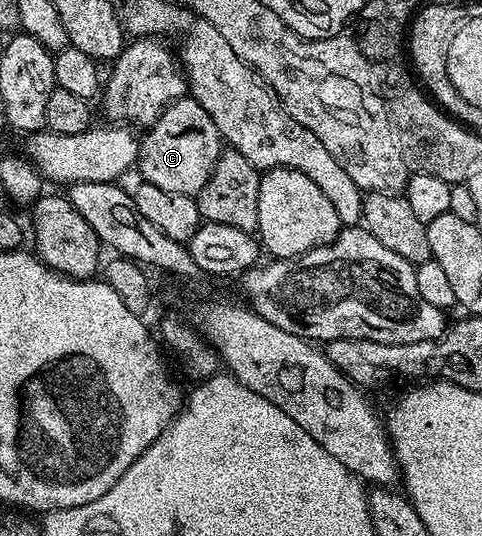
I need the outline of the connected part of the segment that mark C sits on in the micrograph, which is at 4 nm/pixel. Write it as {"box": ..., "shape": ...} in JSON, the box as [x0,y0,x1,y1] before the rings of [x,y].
{"box":[139,94,222,197],"shape":[[[186,94],[182,99],[166,105],[160,117],[145,132],[148,133],[140,140],[139,179],[150,186],[158,186],[158,190],[166,190],[170,194],[195,197],[212,177],[212,171],[222,151],[222,137],[218,126],[214,126],[214,118],[210,118],[210,114],[206,114],[206,110],[202,110],[202,106],[198,106],[198,102]]]}

